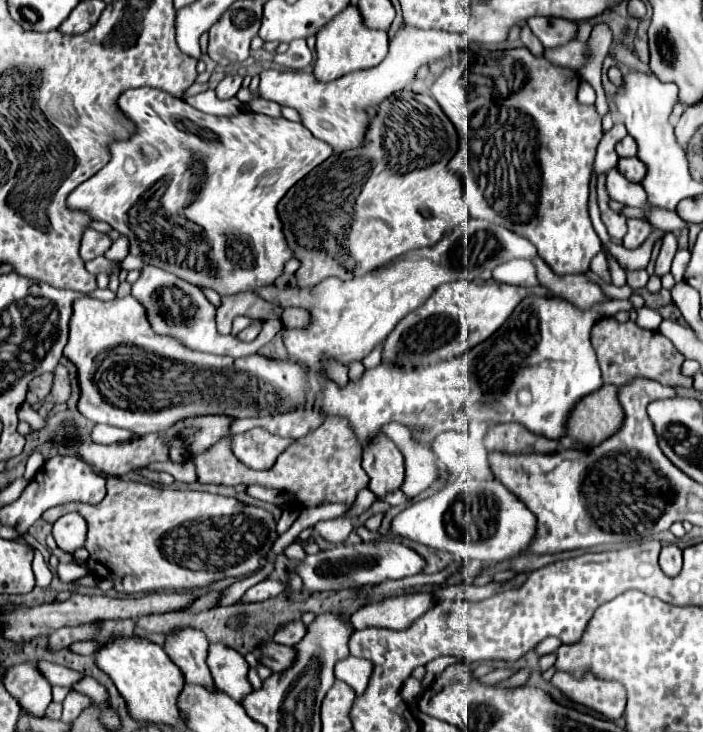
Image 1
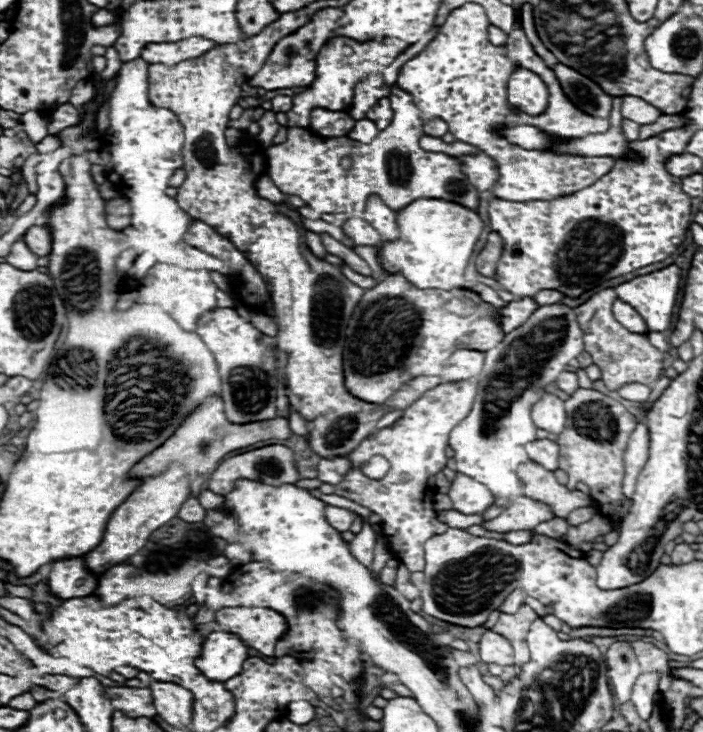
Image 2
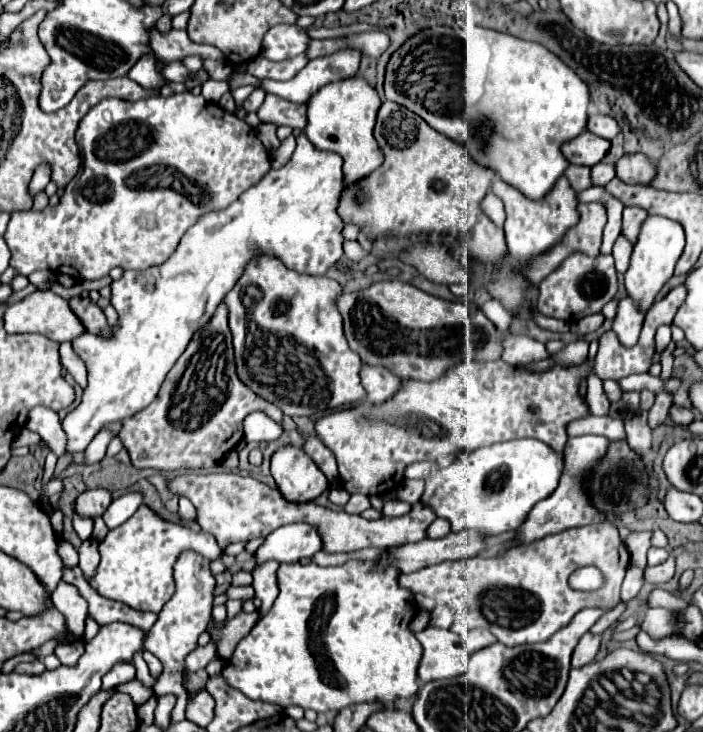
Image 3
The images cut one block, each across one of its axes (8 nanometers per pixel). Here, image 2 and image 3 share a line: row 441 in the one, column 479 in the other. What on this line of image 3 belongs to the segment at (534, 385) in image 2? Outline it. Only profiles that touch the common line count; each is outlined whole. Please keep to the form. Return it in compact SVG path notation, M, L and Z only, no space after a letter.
M508 440L460 454L450 466L426 482L421 501L428 504L436 516L446 518L452 532L478 530L484 536L502 534L516 530L532 506L556 490L562 466L562 458L540 440Z

